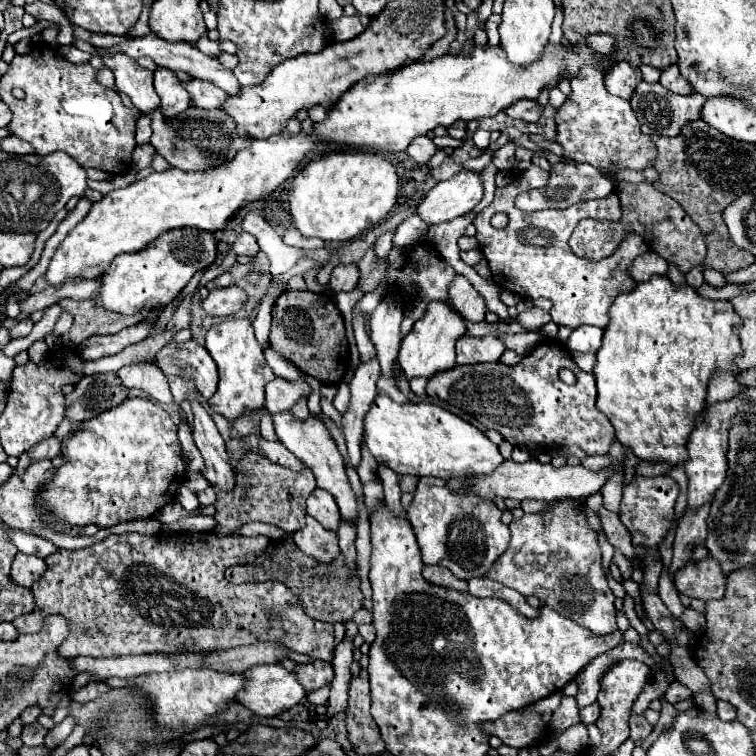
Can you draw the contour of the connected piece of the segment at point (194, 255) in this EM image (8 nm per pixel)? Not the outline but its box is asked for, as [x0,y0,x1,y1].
[93,228,217,314]

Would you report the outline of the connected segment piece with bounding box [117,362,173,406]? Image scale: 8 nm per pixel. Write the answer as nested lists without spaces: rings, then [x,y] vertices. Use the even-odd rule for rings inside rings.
[[[141,362],[141,364],[123,366],[117,374],[119,374],[123,386],[139,388],[139,390],[147,392],[153,400],[167,406],[173,406],[167,376],[155,364]]]

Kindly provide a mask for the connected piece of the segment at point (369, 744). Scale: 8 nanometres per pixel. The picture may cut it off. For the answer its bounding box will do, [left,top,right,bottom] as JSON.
[347,676,385,754]

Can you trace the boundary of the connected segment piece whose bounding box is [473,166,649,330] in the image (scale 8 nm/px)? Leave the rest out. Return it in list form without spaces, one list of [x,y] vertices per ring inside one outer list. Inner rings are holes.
[[[531,166],[525,174],[515,178],[513,184],[499,188],[495,192],[495,200],[477,214],[473,220],[479,240],[479,248],[483,256],[489,262],[493,282],[503,288],[511,290],[521,298],[533,300],[533,298],[547,298],[553,302],[551,316],[555,324],[563,324],[569,328],[579,328],[583,324],[591,324],[597,328],[605,328],[609,324],[609,308],[613,300],[623,294],[631,292],[635,288],[635,280],[629,274],[631,262],[645,254],[649,248],[645,242],[641,242],[639,236],[627,236],[621,242],[621,248],[609,258],[599,262],[589,262],[573,256],[567,240],[571,238],[571,232],[575,230],[577,222],[583,218],[599,218],[599,220],[621,220],[621,206],[617,194],[609,194],[605,198],[587,200],[573,204],[565,210],[539,210],[525,214],[515,208],[515,196],[519,192],[527,192],[531,188],[541,188],[549,180],[549,172]],[[505,212],[509,217],[509,226],[505,230],[495,230],[489,220],[493,214]]]

